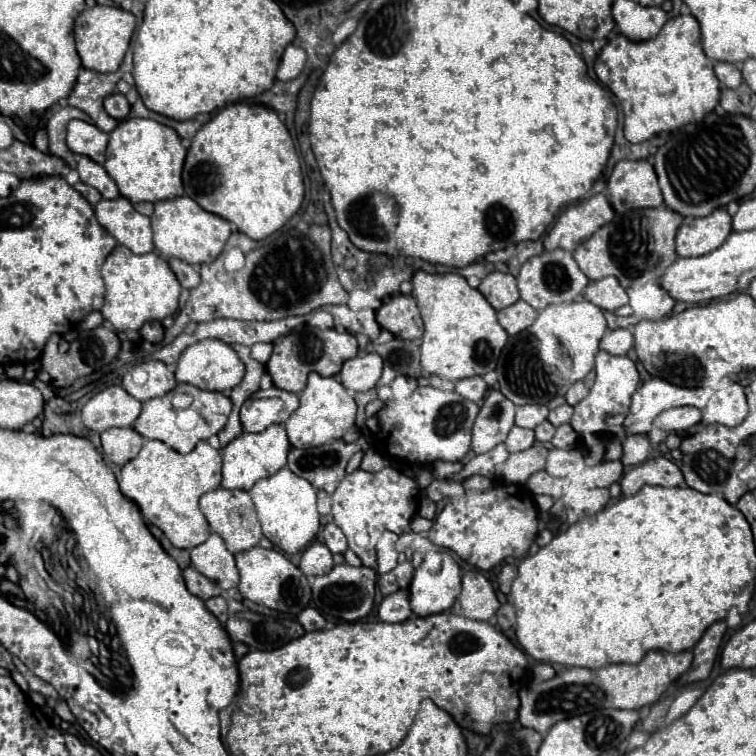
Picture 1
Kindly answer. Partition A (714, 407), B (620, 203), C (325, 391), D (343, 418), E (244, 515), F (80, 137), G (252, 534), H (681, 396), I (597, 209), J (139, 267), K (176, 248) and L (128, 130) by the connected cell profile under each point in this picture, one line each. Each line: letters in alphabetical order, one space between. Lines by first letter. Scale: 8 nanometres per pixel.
A
B
C D
E G
F
H
I
J
K
L

